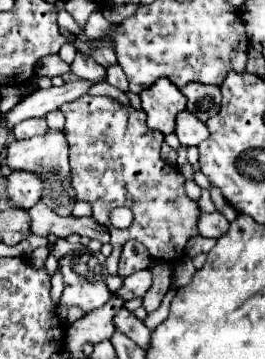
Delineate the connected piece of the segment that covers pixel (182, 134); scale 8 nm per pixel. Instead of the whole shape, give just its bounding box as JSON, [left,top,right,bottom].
[176,111,208,147]

